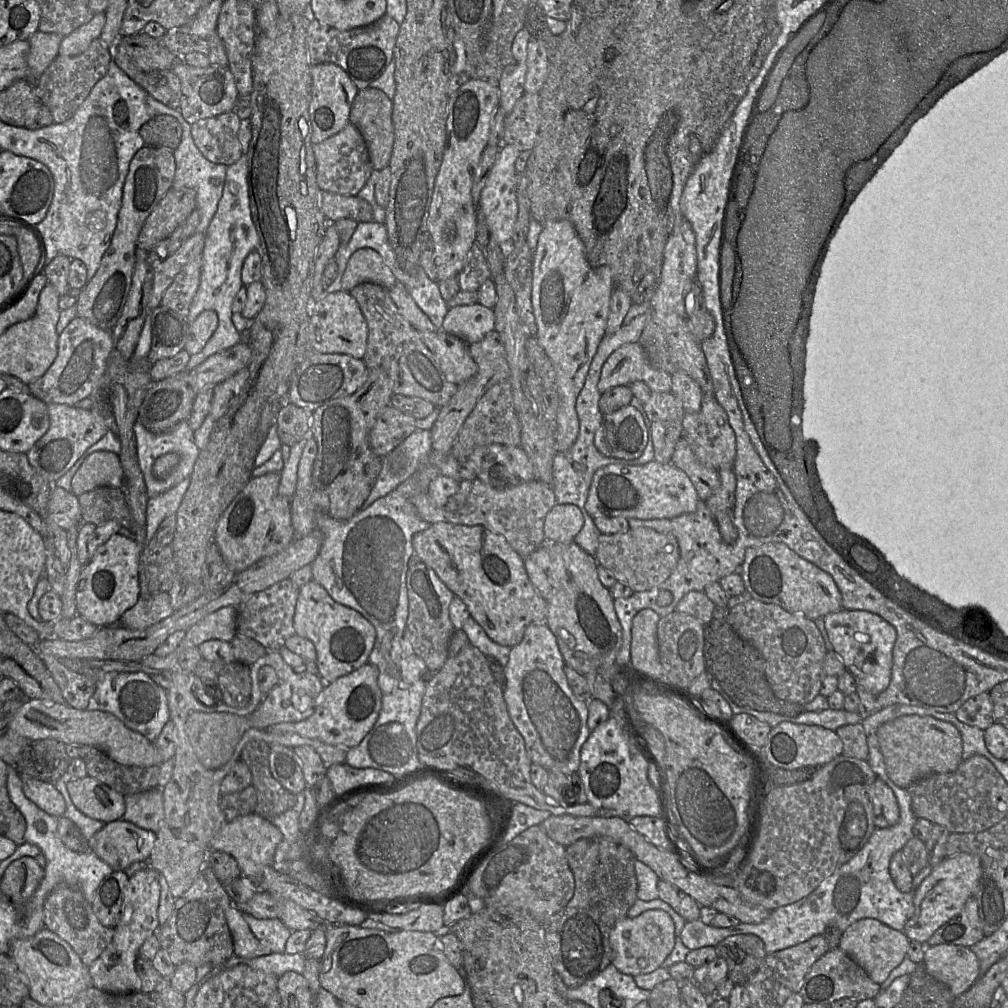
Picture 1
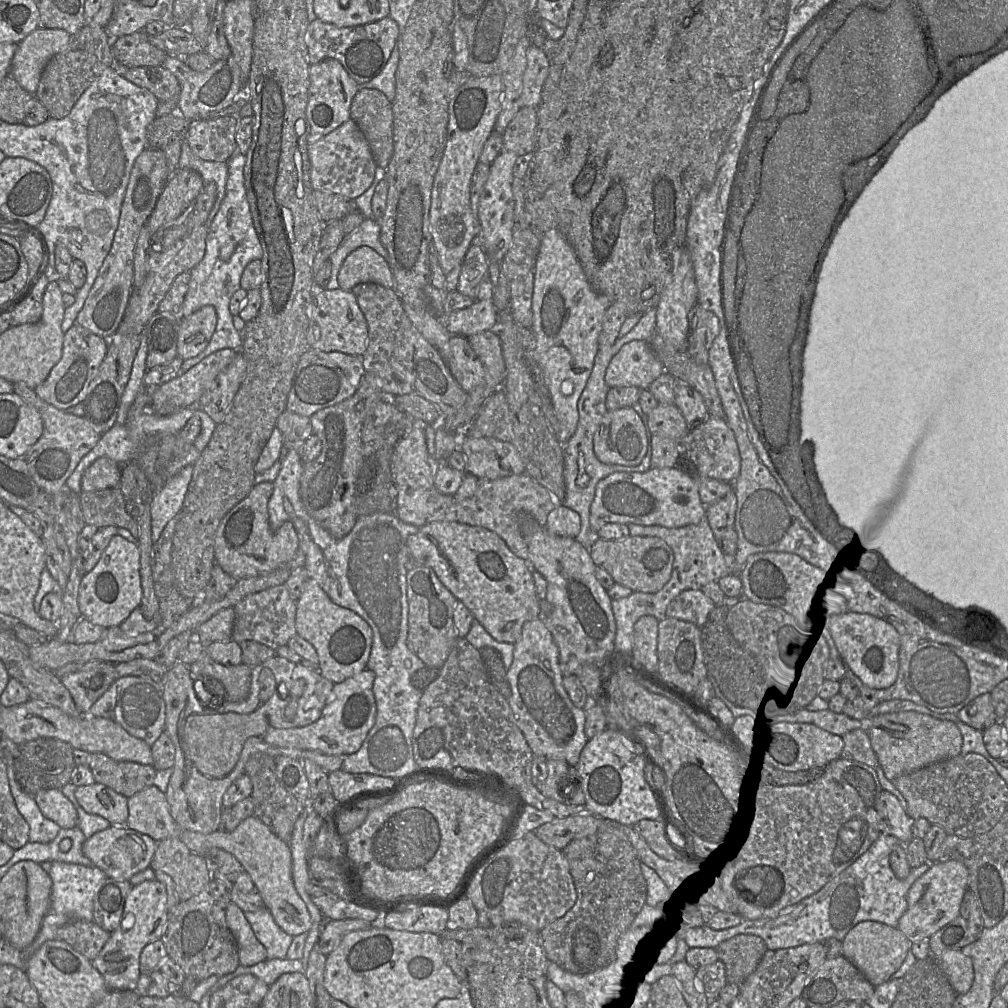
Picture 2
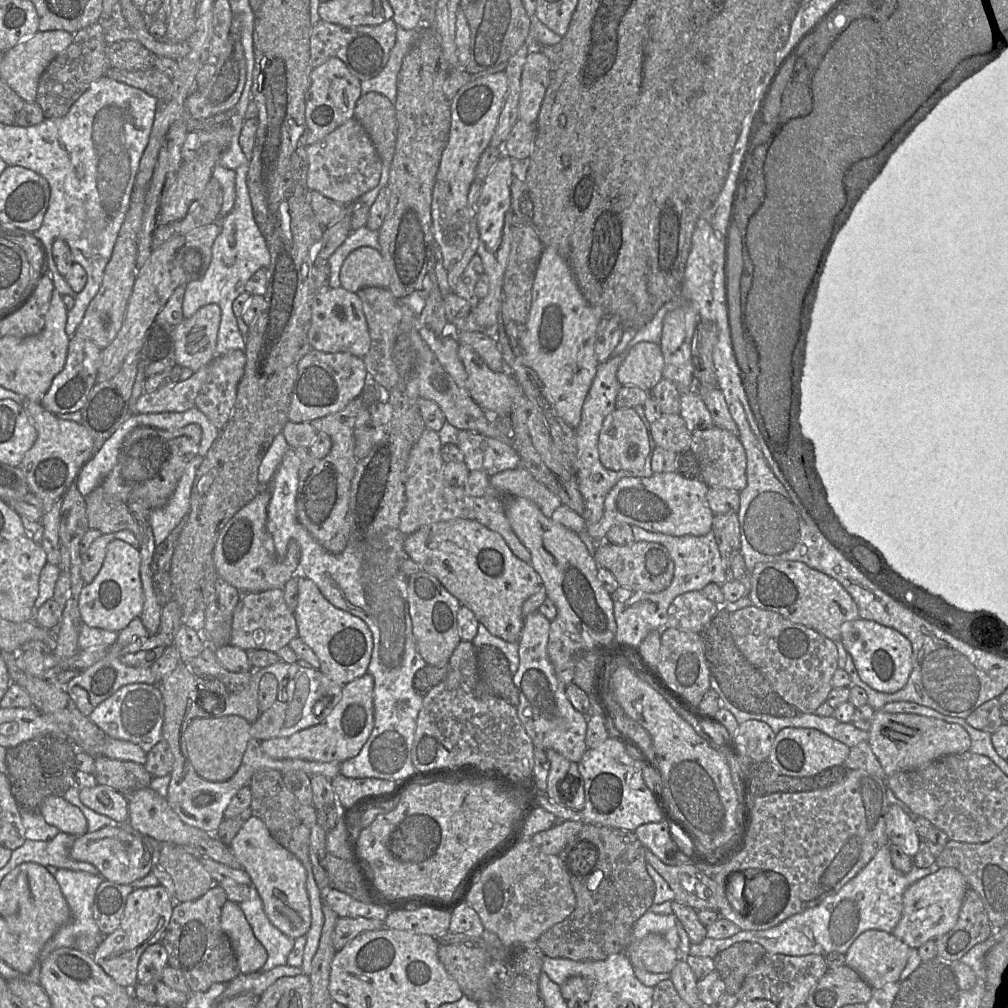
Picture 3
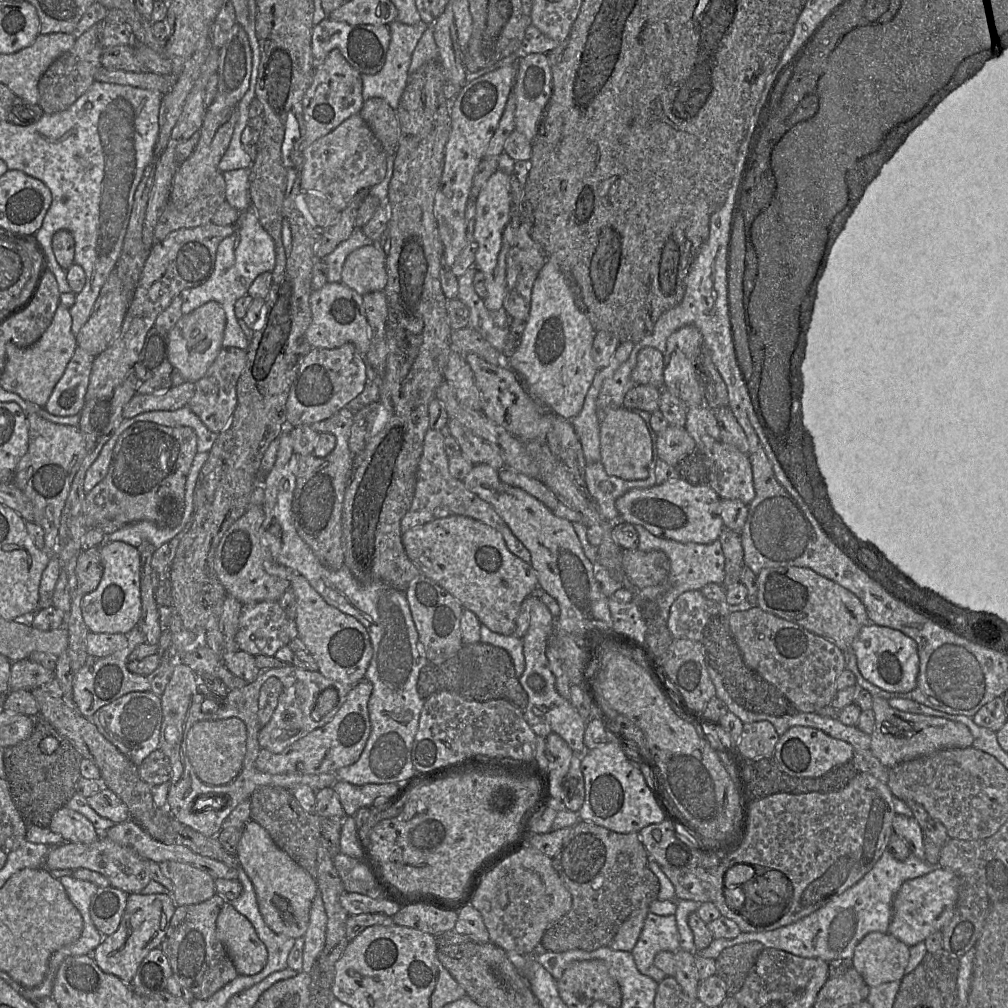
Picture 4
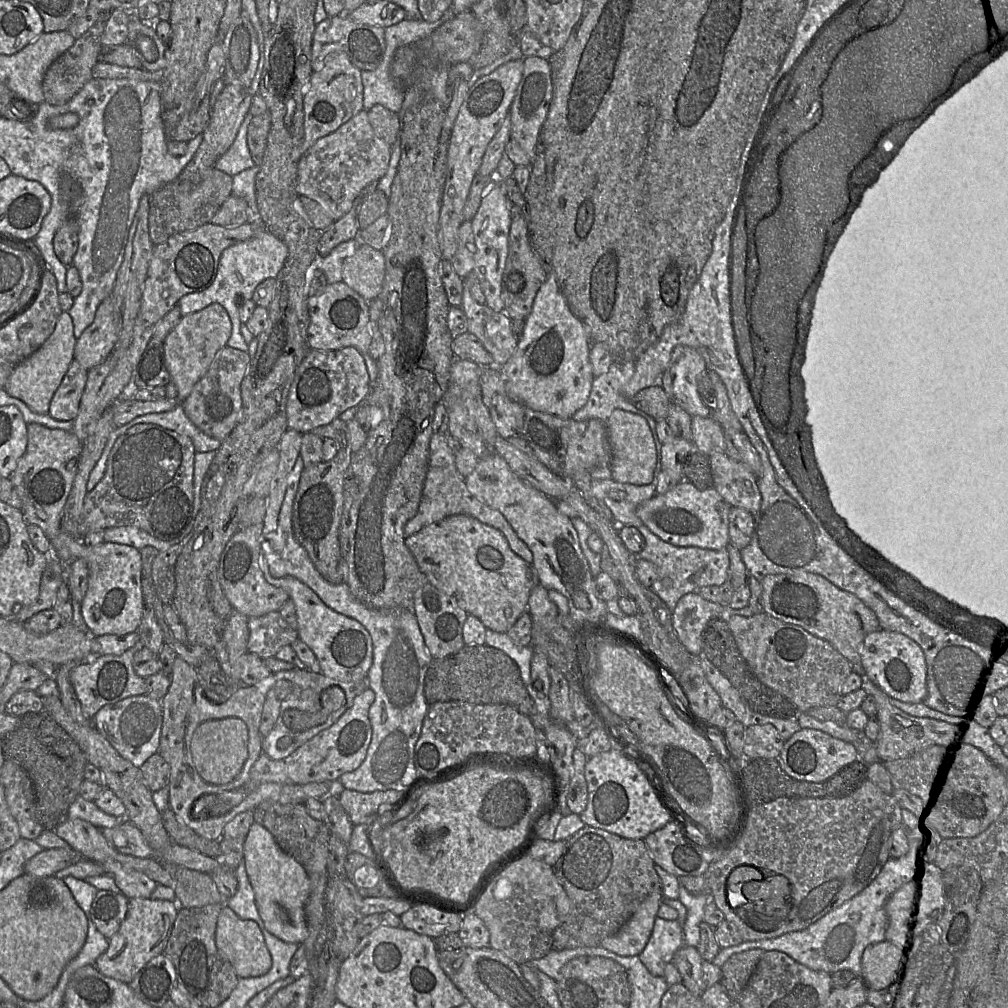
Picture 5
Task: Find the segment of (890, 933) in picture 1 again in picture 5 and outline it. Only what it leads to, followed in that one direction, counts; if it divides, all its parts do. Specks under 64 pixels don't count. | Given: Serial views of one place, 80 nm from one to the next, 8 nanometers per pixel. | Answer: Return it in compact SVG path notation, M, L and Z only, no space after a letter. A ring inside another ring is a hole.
M882 941L865 948L861 958L861 979L866 987L880 990L905 977L908 949Z

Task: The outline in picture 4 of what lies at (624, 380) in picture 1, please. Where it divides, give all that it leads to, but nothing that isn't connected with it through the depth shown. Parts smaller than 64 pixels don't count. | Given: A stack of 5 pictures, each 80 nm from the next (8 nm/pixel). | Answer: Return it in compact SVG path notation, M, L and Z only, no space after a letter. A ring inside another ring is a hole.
M654 347L642 348L632 370L632 380L636 385L649 385L664 388L664 357L663 353Z

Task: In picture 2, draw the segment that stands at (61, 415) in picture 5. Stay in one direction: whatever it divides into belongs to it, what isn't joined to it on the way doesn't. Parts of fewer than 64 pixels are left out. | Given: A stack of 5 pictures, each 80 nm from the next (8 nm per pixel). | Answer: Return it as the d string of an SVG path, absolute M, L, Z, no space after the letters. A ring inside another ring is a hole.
M74 323L65 333L61 359L52 368L46 380L34 391L43 401L60 410L82 403L88 395L88 387L96 376L108 350L108 341L81 325Z

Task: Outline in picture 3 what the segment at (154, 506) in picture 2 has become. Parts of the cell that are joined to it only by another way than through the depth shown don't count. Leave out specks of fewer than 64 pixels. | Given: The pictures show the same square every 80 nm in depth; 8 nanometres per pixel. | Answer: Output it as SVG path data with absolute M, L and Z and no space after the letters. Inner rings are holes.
M196 455L186 466L184 473L170 499L163 507L150 513L150 524L156 546L161 544L171 531L190 511L193 482L204 457Z

